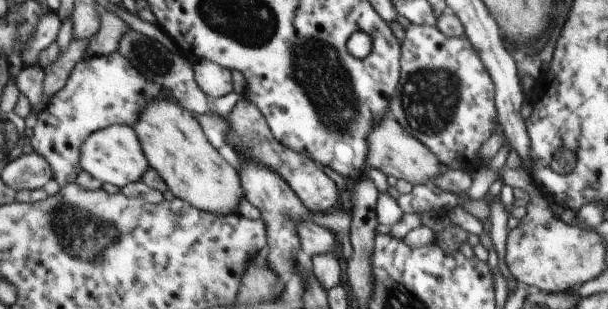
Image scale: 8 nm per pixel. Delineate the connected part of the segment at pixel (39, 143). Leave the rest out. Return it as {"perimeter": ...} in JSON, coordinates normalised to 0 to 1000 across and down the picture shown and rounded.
{"perimeter":[[[194,165],[140,188],[118,230],[109,282],[61,375],[61,398],[49,427],[48,485],[66,495],[76,528],[82,528],[90,583],[105,608],[125,589],[137,553],[128,521],[135,469],[148,437],[184,405],[224,405],[237,372],[240,340],[270,307],[285,317],[280,288],[250,269],[214,204],[214,191],[207,191]]]}

